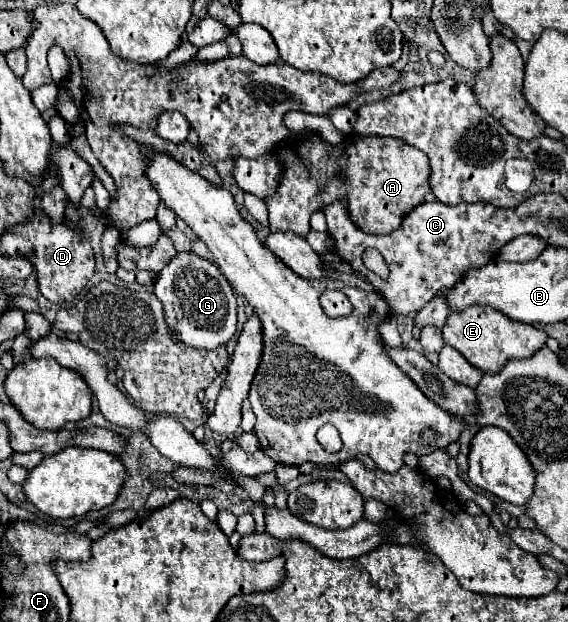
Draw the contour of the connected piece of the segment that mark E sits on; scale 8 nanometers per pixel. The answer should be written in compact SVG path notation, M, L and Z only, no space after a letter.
M470 306L462 312L448 314L442 334L444 334L444 342L456 348L462 356L466 356L466 360L474 368L482 372L492 372L492 374L502 370L502 364L506 364L508 360L530 358L546 344L546 338L548 338L542 328L514 322L506 318L502 312L488 306Z

